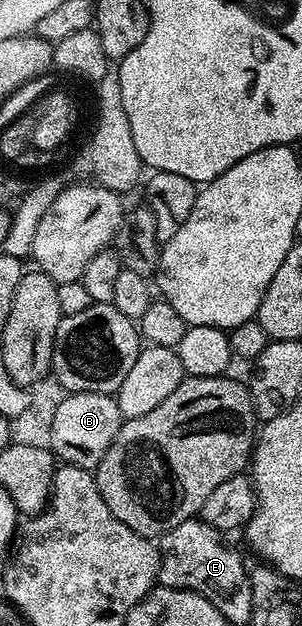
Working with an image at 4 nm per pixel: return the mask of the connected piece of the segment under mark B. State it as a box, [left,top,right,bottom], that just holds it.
[48,391,122,471]

